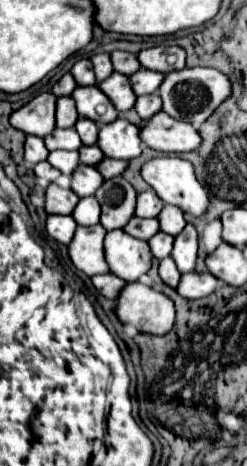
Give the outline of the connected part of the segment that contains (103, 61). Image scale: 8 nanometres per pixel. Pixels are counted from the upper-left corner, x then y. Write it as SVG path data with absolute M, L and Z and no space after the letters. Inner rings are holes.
M106 53L100 55L92 55L92 65L94 65L94 73L96 73L96 83L102 83L106 77L110 77L110 73L114 73L112 61Z

